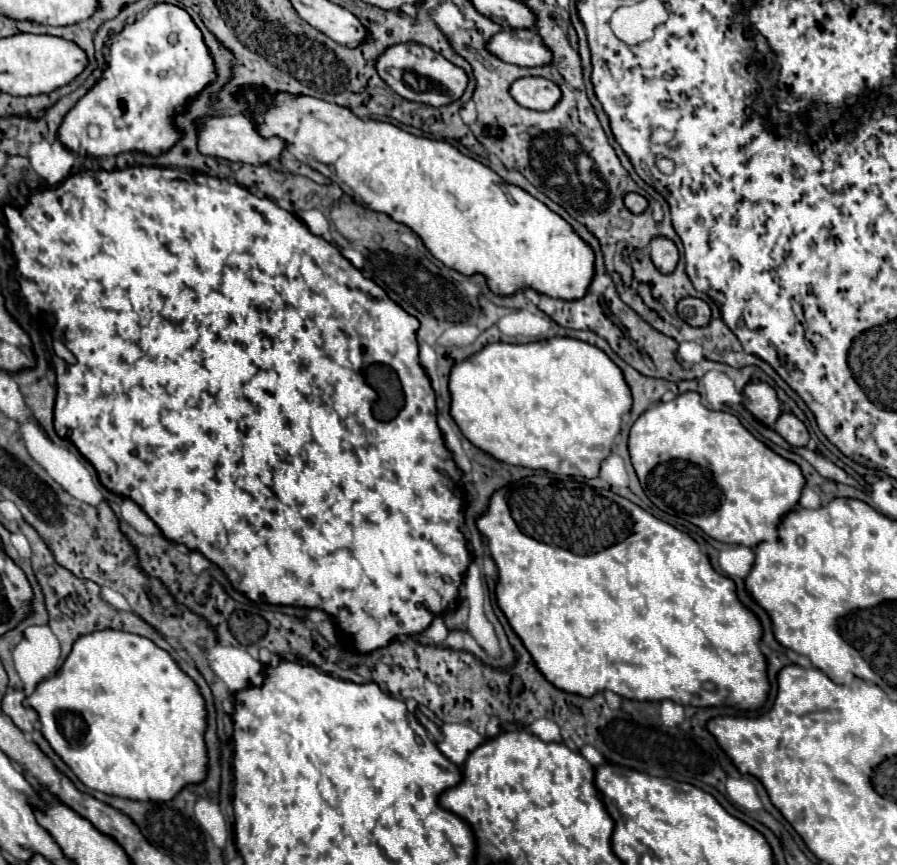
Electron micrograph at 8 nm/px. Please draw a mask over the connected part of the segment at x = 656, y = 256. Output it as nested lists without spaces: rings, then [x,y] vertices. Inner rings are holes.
[[[658,236],[650,242],[650,258],[662,274],[670,274],[678,264],[678,248],[672,240]]]

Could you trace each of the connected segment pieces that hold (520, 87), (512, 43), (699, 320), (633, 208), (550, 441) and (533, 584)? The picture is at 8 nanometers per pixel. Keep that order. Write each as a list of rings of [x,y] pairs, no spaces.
[[[520,78],[512,84],[510,94],[520,106],[542,112],[552,110],[562,98],[562,90],[546,78]]]
[[[502,30],[488,42],[488,50],[516,66],[548,66],[552,62],[550,48],[532,30]]]
[[[682,298],[678,302],[678,314],[690,326],[708,326],[712,316],[710,306],[700,298]]]
[[[630,192],[626,198],[624,198],[624,204],[630,212],[634,214],[642,214],[646,208],[648,208],[648,200],[642,196],[642,194],[636,194],[636,192]]]
[[[560,336],[550,338],[550,340],[530,342],[530,344],[504,344],[504,342],[498,342],[498,344],[484,346],[484,350],[480,350],[478,354],[466,358],[464,362],[454,364],[454,368],[450,372],[450,394],[452,394],[450,414],[452,414],[454,422],[460,426],[462,434],[474,446],[478,446],[480,450],[488,452],[490,456],[494,456],[496,460],[502,460],[506,464],[546,470],[546,472],[552,472],[552,474],[584,476],[584,478],[596,478],[600,474],[600,464],[612,452],[614,438],[620,432],[622,416],[628,414],[630,408],[632,408],[632,392],[630,392],[630,386],[624,380],[622,370],[600,348],[596,348],[596,346],[588,344],[588,342],[580,342],[580,340],[574,340],[574,338],[560,338]]]
[[[534,474],[528,478],[518,480],[518,484],[506,486],[502,490],[496,490],[492,494],[488,512],[478,518],[478,530],[488,540],[490,554],[498,566],[498,586],[496,586],[496,598],[506,614],[510,626],[514,632],[522,638],[524,646],[532,654],[536,666],[546,676],[548,682],[552,682],[556,688],[580,696],[592,696],[602,690],[612,690],[628,700],[672,700],[684,706],[724,706],[730,702],[732,708],[740,710],[758,710],[766,704],[770,694],[770,682],[766,676],[766,658],[760,650],[762,640],[762,626],[760,620],[752,610],[748,610],[736,594],[736,584],[732,578],[718,574],[710,558],[700,550],[694,538],[690,538],[686,532],[676,530],[674,526],[654,518],[650,512],[642,510],[640,506],[632,504],[630,500],[600,488],[590,488],[584,482],[576,482],[570,478],[556,480],[544,474]]]

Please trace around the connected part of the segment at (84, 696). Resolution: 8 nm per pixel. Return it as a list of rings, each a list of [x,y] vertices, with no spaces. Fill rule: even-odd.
[[[100,630],[96,634],[84,634],[84,638],[78,638],[74,642],[74,648],[72,648],[70,656],[66,658],[66,662],[62,664],[62,668],[58,670],[58,674],[54,678],[40,682],[38,688],[34,690],[34,694],[30,694],[24,700],[24,706],[30,706],[38,712],[40,724],[42,724],[40,730],[42,730],[44,738],[50,742],[54,752],[72,768],[72,772],[80,778],[80,782],[92,790],[100,790],[100,792],[110,794],[110,796],[142,800],[142,802],[144,800],[168,802],[184,786],[200,784],[208,776],[208,750],[206,750],[206,742],[204,742],[204,734],[208,728],[208,722],[206,722],[208,712],[206,712],[206,704],[204,704],[204,698],[200,694],[200,688],[196,686],[196,682],[186,672],[180,670],[180,666],[172,660],[172,656],[166,650],[162,650],[160,646],[156,646],[152,640],[148,640],[144,636],[130,634],[124,630]]]

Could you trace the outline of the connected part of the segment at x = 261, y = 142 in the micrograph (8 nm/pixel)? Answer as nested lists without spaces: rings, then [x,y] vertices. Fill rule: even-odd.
[[[244,114],[206,116],[206,118],[198,118],[196,126],[198,126],[198,152],[206,156],[218,156],[232,162],[248,162],[260,166],[272,158],[278,160],[284,150],[284,142],[280,142],[280,138],[264,138],[256,134],[256,124]]]

